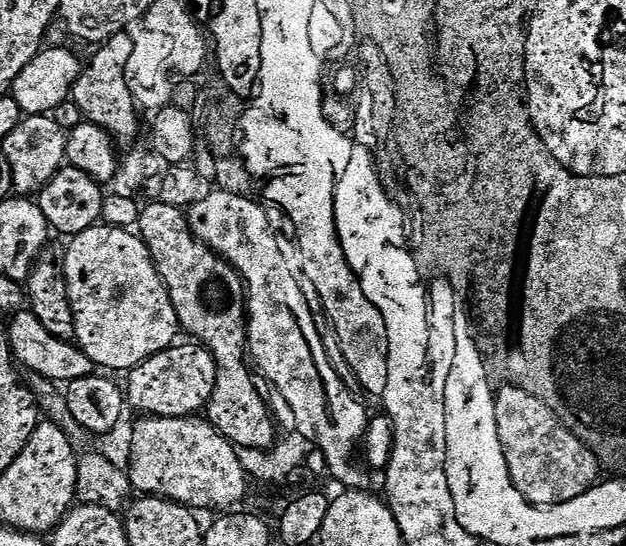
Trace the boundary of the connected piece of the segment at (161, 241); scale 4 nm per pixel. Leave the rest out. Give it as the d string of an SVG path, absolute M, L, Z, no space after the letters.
M153 201L142 208L138 228L166 283L180 328L191 333L214 357L214 391L207 401L206 418L232 445L270 450L277 436L267 405L249 371L243 278L218 253L193 236L186 212L180 207Z

